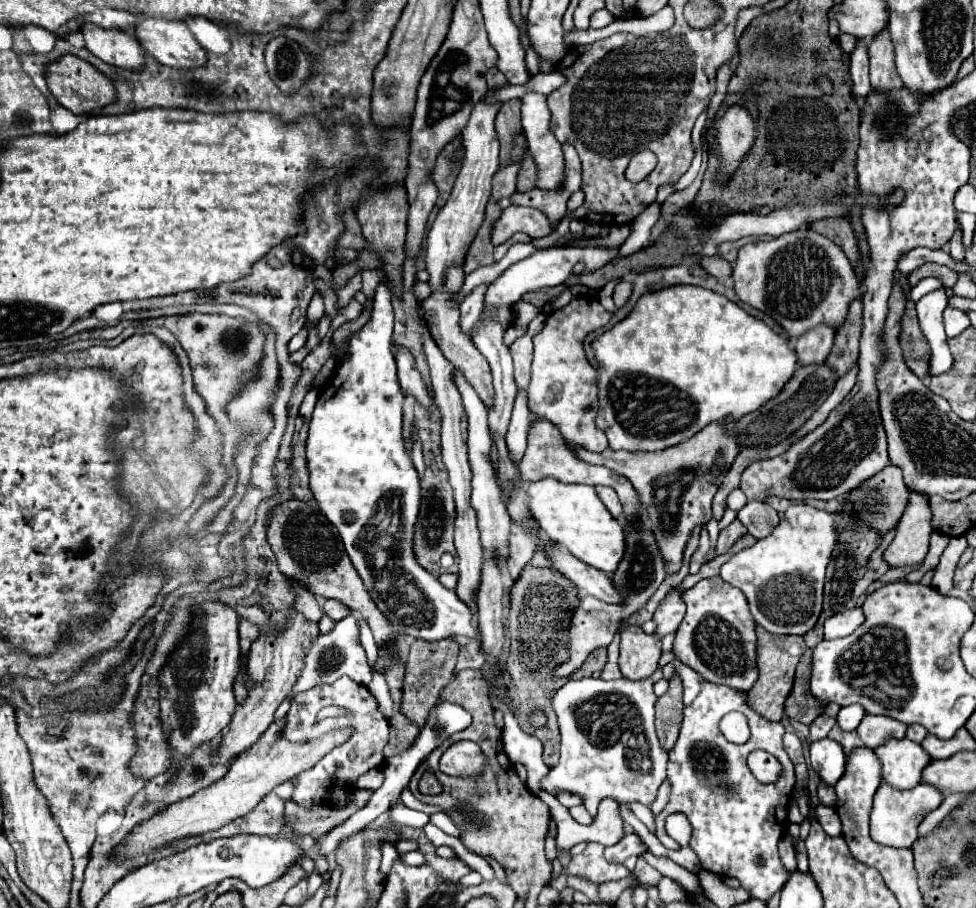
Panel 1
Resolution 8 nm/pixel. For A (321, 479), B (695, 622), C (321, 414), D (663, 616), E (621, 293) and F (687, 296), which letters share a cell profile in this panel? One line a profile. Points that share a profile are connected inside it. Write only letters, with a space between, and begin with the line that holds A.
A C
B
D
E
F

